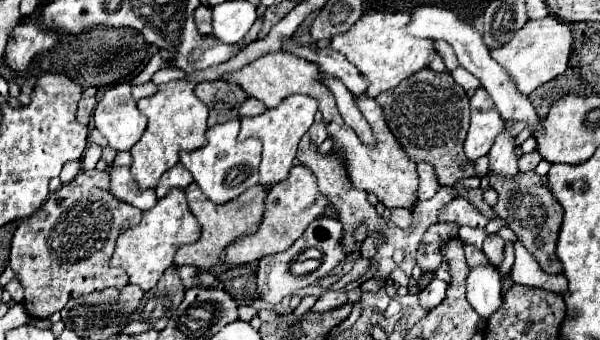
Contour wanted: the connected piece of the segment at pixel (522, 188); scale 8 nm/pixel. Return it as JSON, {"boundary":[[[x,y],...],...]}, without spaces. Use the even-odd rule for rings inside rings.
{"boundary":[[[526,172],[526,174],[518,174],[516,180],[500,180],[500,184],[492,184],[492,188],[498,190],[498,202],[494,206],[494,212],[534,254],[534,258],[538,260],[544,272],[560,274],[560,262],[556,260],[556,252],[554,252],[556,232],[560,230],[560,204],[552,200],[544,176]]]}

